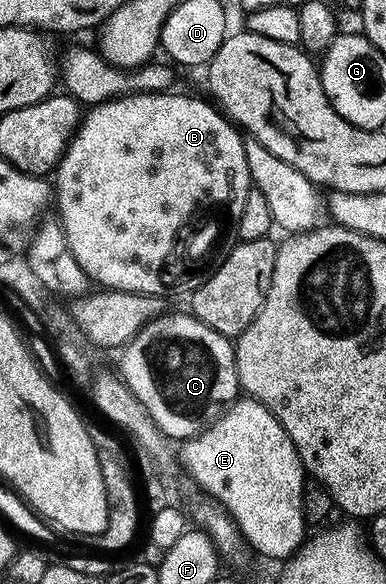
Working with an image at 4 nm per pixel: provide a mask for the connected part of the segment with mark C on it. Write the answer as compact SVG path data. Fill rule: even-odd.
M165 311L146 326L142 326L139 334L129 344L123 345L119 353L120 368L118 367L126 387L134 394L134 398L138 398L138 402L142 402L142 406L146 406L146 414L150 414L150 418L160 427L165 437L173 441L176 439L177 442L191 440L193 436L203 432L237 399L241 391L233 341L218 334L218 330L210 330L210 326L206 326L196 316L184 312Z

